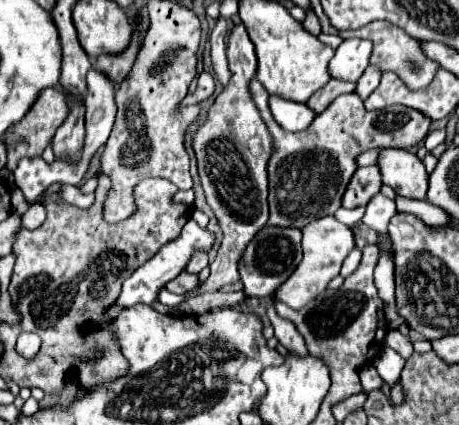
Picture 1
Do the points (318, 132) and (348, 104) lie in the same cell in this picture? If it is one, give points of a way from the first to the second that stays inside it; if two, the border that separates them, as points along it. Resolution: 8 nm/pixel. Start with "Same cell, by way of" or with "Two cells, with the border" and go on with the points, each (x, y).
Same cell, by way of (328, 117)

